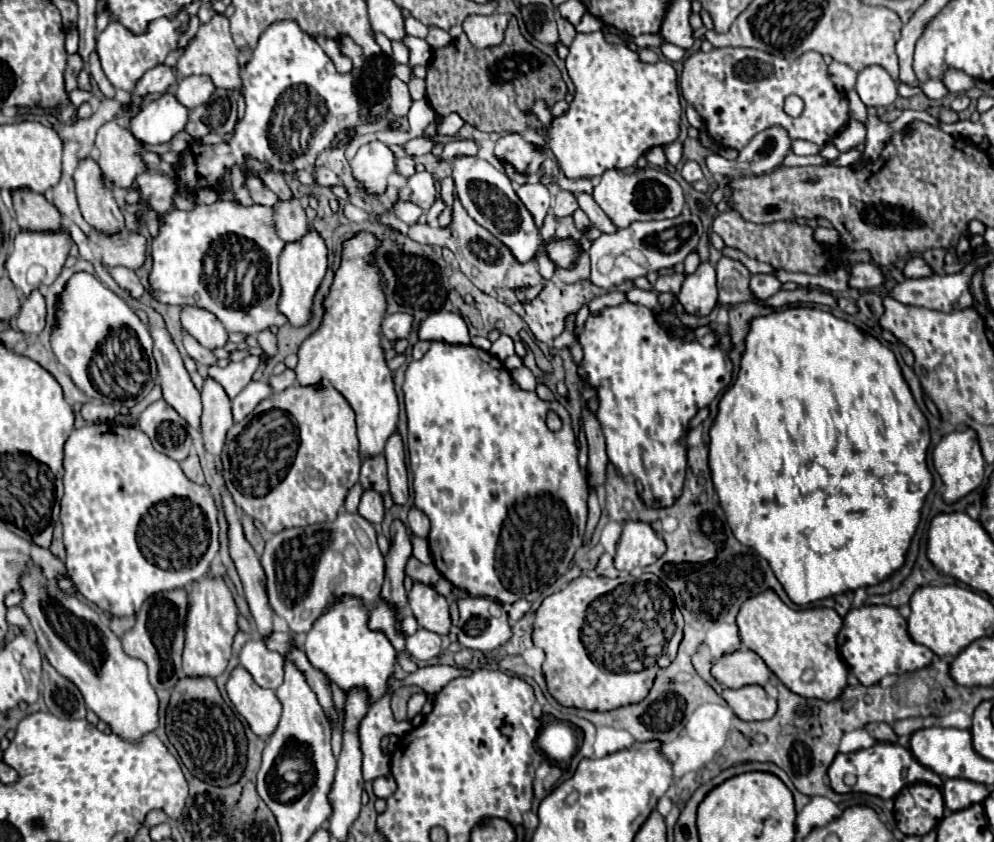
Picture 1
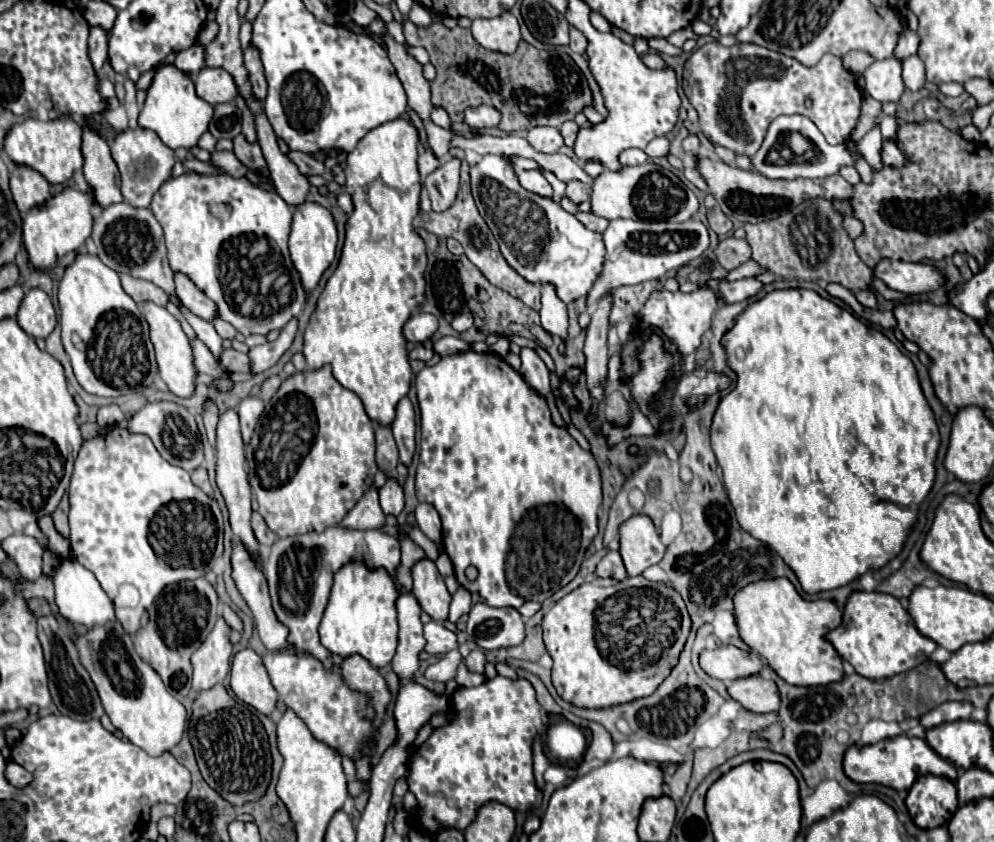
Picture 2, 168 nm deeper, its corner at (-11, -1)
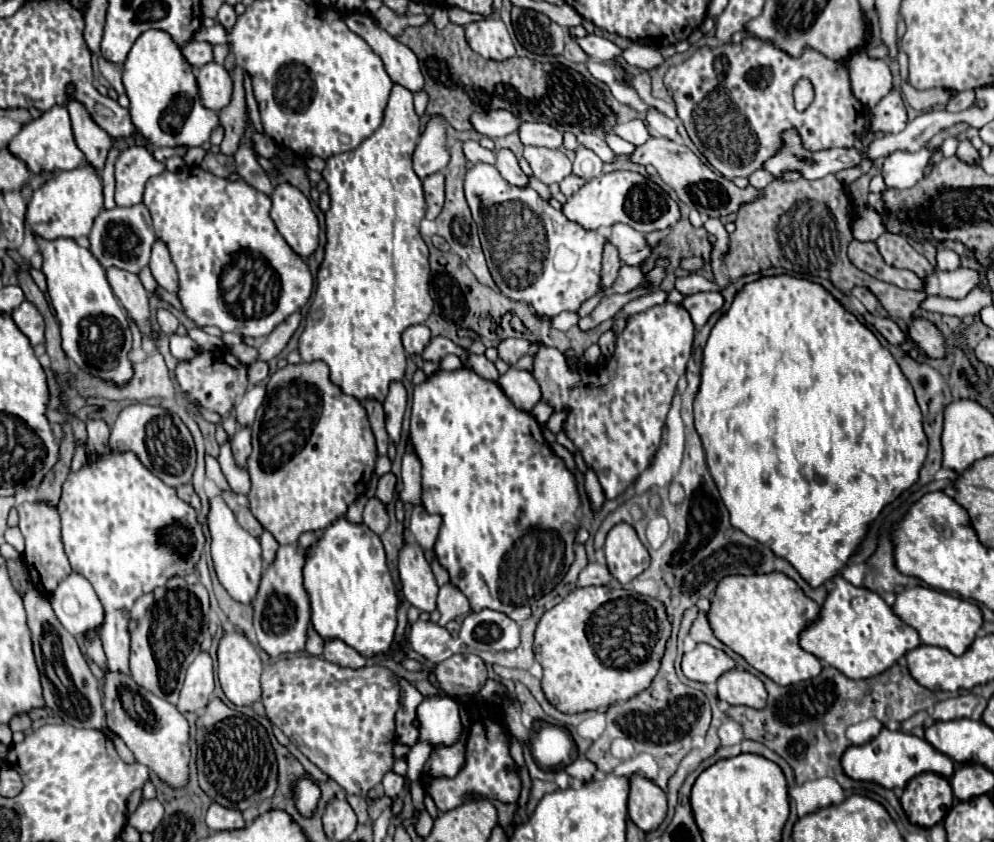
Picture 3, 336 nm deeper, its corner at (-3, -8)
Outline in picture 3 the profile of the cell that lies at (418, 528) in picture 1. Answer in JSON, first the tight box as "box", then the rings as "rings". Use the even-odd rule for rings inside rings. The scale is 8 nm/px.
{"box":[411,505,441,549],"rings":[[[421,505],[413,509],[411,533],[423,549],[433,549],[433,545],[437,541],[437,535],[439,535],[439,527],[441,527],[441,517],[439,515],[427,513],[425,507],[421,507]]]}

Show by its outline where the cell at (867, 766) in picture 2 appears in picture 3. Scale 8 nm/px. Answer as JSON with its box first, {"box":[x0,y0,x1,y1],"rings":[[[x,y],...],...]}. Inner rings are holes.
{"box":[841,727,955,789],"rings":[[[883,727],[879,731],[879,735],[865,745],[851,745],[841,759],[841,765],[843,765],[843,771],[851,779],[873,781],[887,789],[895,789],[895,787],[903,789],[911,777],[915,777],[919,773],[927,773],[927,771],[943,775],[943,777],[951,777],[955,773],[953,759],[943,755],[941,751],[937,751],[931,743],[927,743],[925,739],[911,735],[911,733],[889,731],[887,727]]]}

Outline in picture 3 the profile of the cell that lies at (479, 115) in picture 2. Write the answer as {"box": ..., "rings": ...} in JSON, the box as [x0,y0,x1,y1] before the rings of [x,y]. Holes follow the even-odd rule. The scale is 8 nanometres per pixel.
{"box":[471,111,521,137],"rings":[[[489,111],[489,113],[475,113],[471,117],[475,131],[487,137],[505,137],[519,129],[521,119],[519,115],[511,115],[511,111]]]}

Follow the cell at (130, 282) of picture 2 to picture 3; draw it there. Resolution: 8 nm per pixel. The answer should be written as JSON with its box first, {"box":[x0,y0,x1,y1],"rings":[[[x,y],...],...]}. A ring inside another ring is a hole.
{"box":[157,309,179,335],"rings":[[[159,309],[157,311],[157,321],[159,321],[159,327],[161,327],[161,331],[165,335],[173,335],[177,331],[177,327],[179,327],[177,317],[171,311],[167,311],[167,309]]]}

